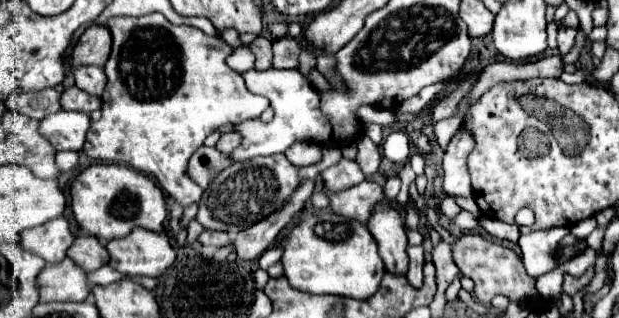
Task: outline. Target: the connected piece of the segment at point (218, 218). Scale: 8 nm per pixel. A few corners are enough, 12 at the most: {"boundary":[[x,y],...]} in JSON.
{"boundary":[[253,157],[199,201],[205,229],[239,233],[289,203],[317,165]]}

